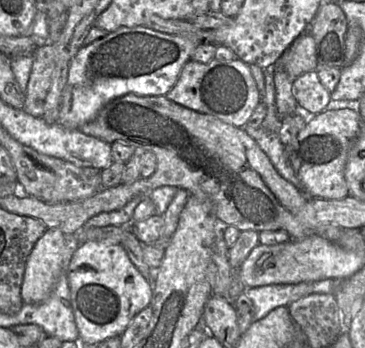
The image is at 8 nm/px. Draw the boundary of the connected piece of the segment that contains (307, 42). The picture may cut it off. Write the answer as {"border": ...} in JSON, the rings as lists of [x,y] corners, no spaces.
{"border":[[[309,32],[300,35],[282,54],[278,63],[291,81],[306,72],[316,70],[316,44]]]}

